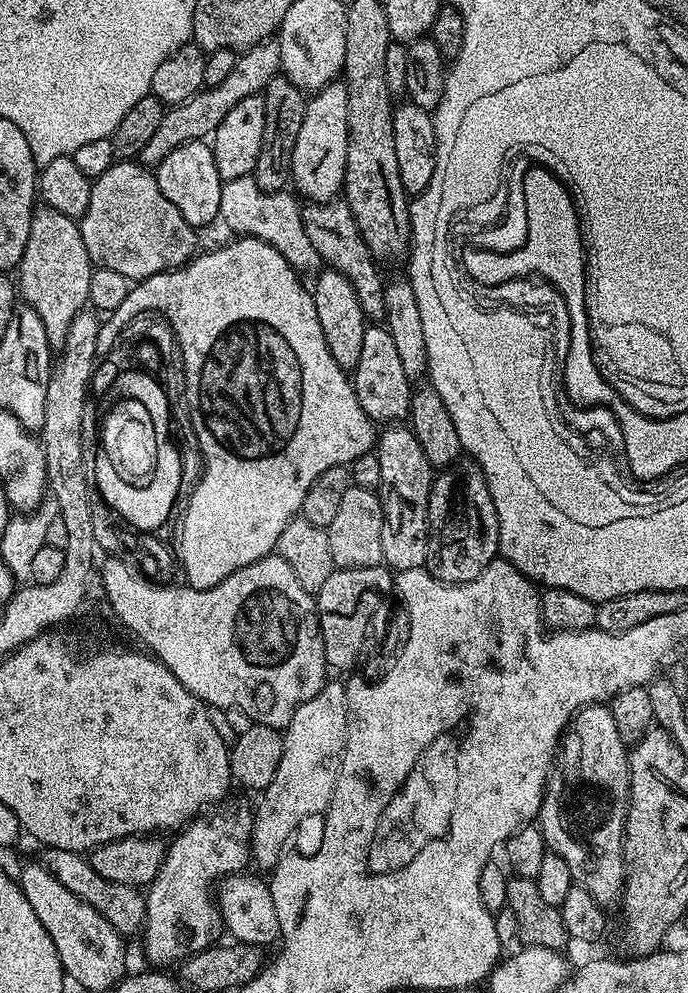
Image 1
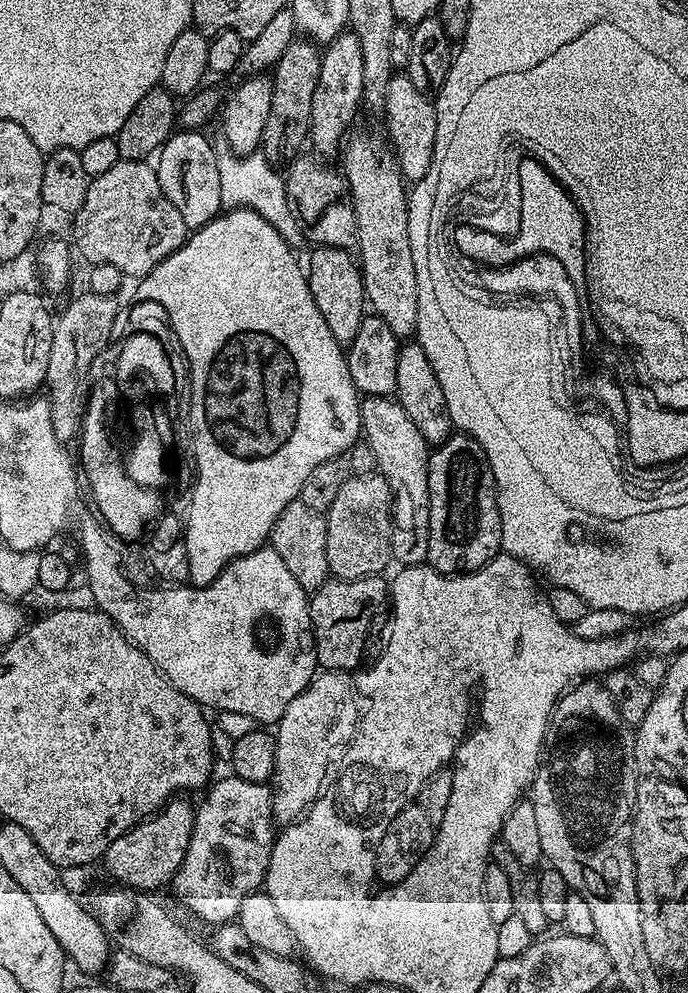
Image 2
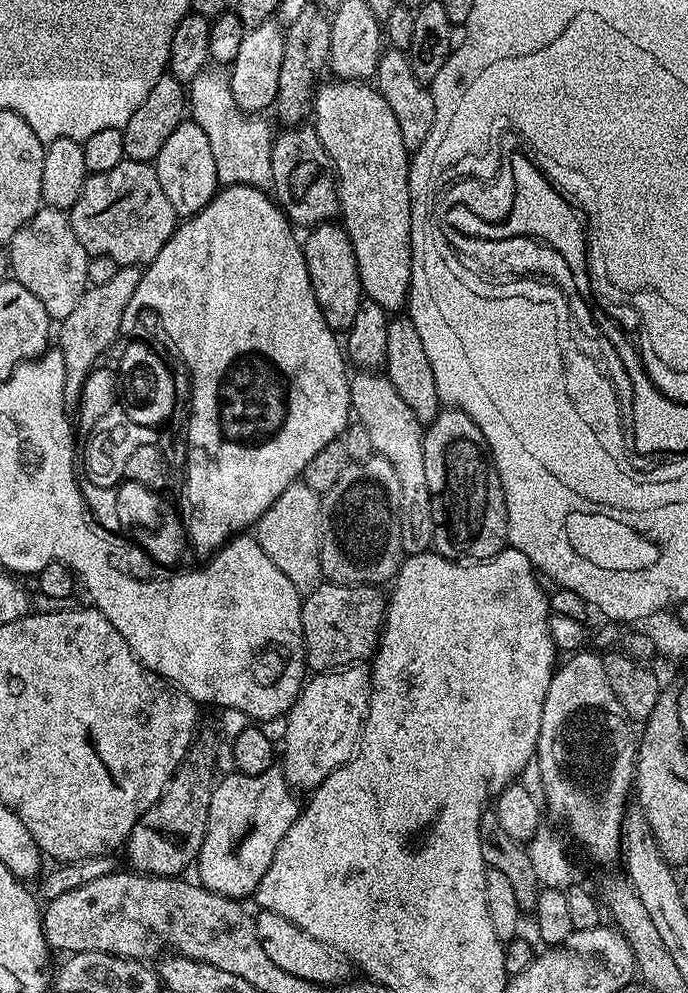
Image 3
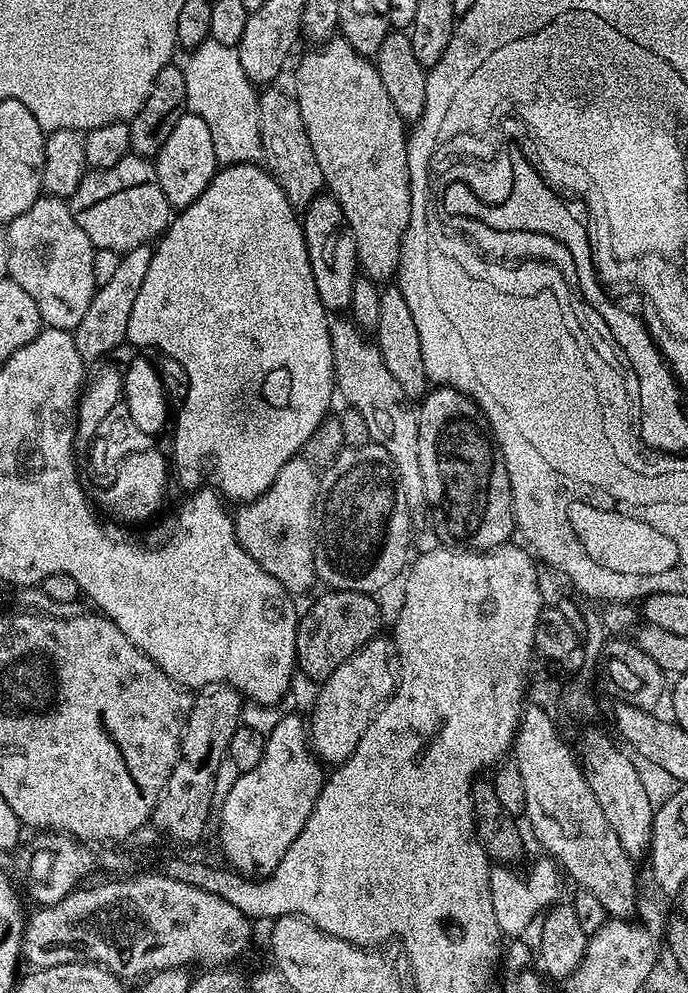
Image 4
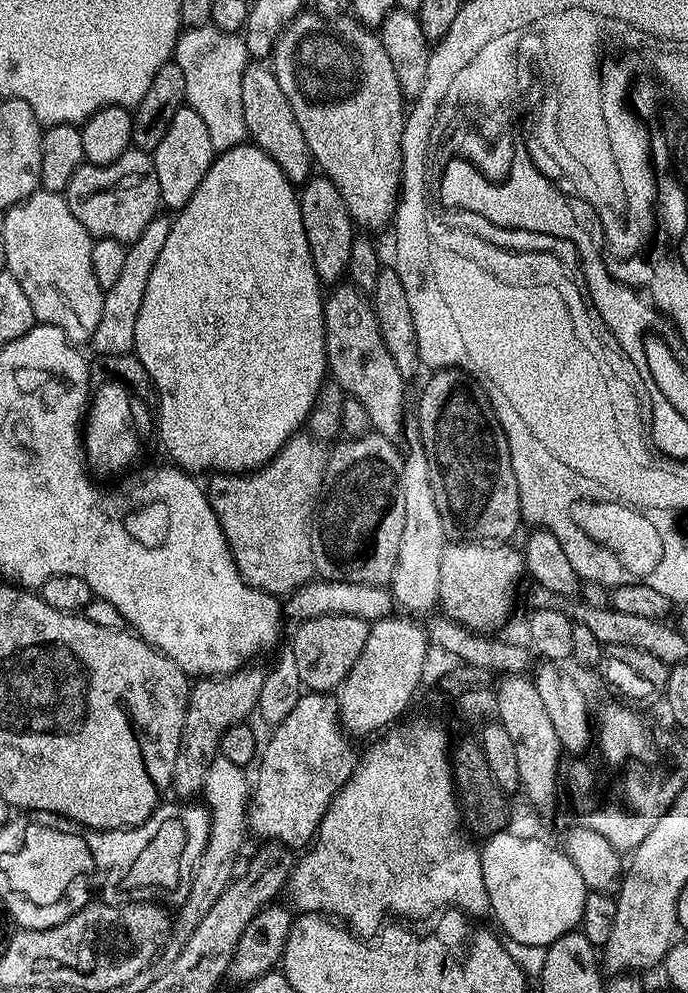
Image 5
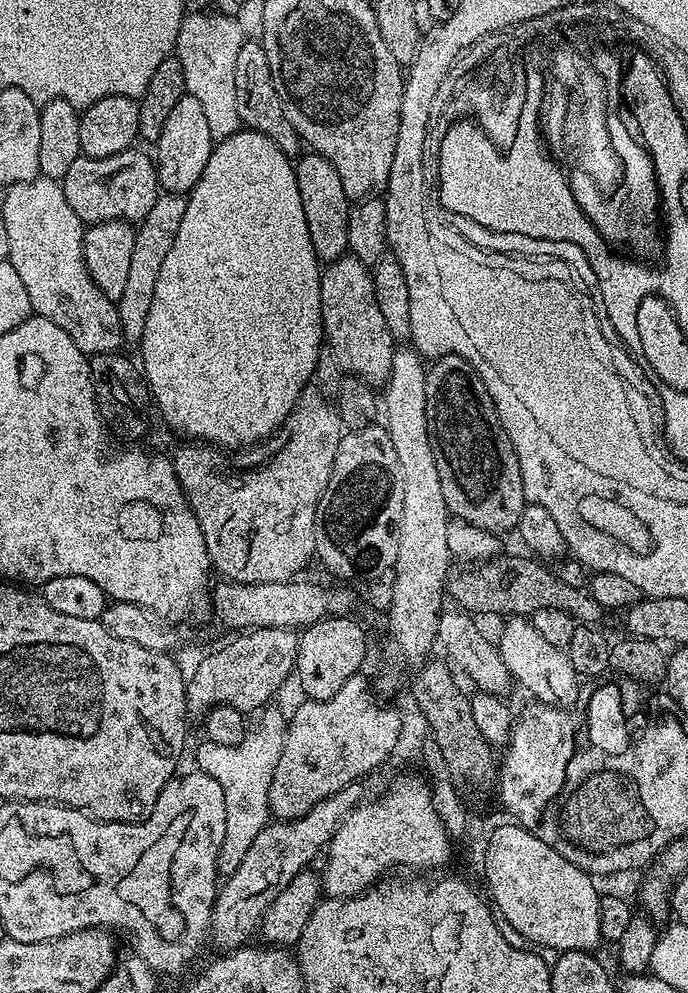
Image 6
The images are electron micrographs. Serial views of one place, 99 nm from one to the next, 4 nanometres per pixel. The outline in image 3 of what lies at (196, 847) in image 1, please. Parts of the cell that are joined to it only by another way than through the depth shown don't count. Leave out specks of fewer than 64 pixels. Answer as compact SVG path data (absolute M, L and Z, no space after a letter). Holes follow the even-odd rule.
M273 766L262 774L253 776L241 776L228 774L224 780L215 785L210 798L210 814L204 841L200 847L200 855L194 865L199 883L223 896L229 896L231 900L243 901L244 896L251 897L256 887L262 882L266 870L270 870L270 862L274 862L274 854L278 850L278 842L286 838L286 830L294 826L297 816L302 811L301 801L296 801L297 793L286 782L283 771Z

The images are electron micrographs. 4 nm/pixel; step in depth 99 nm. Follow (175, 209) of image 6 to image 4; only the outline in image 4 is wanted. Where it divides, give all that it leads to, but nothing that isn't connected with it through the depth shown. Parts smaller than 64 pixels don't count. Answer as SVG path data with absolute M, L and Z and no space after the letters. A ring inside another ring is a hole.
M147 244L123 253L118 262L118 270L110 277L110 282L99 285L92 296L89 308L74 329L78 354L86 362L96 360L100 355L110 354L114 346L125 343L130 322L130 310L136 304L138 290L144 288L146 270L150 270L153 249Z

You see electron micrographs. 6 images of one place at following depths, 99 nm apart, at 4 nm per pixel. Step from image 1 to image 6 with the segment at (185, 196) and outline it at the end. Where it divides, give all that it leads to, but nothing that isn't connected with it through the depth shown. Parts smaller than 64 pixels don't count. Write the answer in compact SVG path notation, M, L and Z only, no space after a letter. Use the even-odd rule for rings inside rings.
M187 94L178 98L178 103L174 105L174 110L167 116L162 126L162 134L154 142L157 185L164 192L181 194L191 192L198 178L202 178L202 170L206 170L206 162L210 162L213 147L214 141L210 136L202 103Z

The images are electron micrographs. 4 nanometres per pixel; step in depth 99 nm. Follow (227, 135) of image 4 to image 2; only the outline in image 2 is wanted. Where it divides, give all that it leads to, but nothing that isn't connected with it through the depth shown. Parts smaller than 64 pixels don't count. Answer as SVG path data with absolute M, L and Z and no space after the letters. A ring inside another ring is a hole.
M222 144L216 148L216 161L219 172L219 200L223 209L231 210L237 207L252 209L270 222L282 235L283 240L293 248L303 243L300 227L290 213L290 206L286 201L283 175L261 151L237 156L227 145Z

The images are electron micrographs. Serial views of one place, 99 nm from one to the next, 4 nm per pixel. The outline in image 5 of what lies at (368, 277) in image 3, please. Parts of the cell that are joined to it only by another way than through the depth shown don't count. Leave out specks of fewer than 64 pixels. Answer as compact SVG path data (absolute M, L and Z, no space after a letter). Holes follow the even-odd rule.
M305 10L299 16L295 16L284 27L282 34L276 43L276 49L270 57L271 67L278 78L278 86L282 86L282 94L286 94L286 102L294 110L294 118L298 118L298 126L302 126L302 135L306 138L306 146L310 146L310 154L315 167L323 175L328 177L334 186L338 186L338 194L342 194L342 202L346 202L348 212L352 215L353 225L360 230L372 230L368 228L384 228L393 223L396 214L396 204L400 200L400 175L402 174L402 134L406 119L406 98L398 86L398 78L394 75L394 66L386 55L379 35L371 28L365 28L359 20L351 15L337 16L334 20L328 20L325 16L319 16L314 10Z

